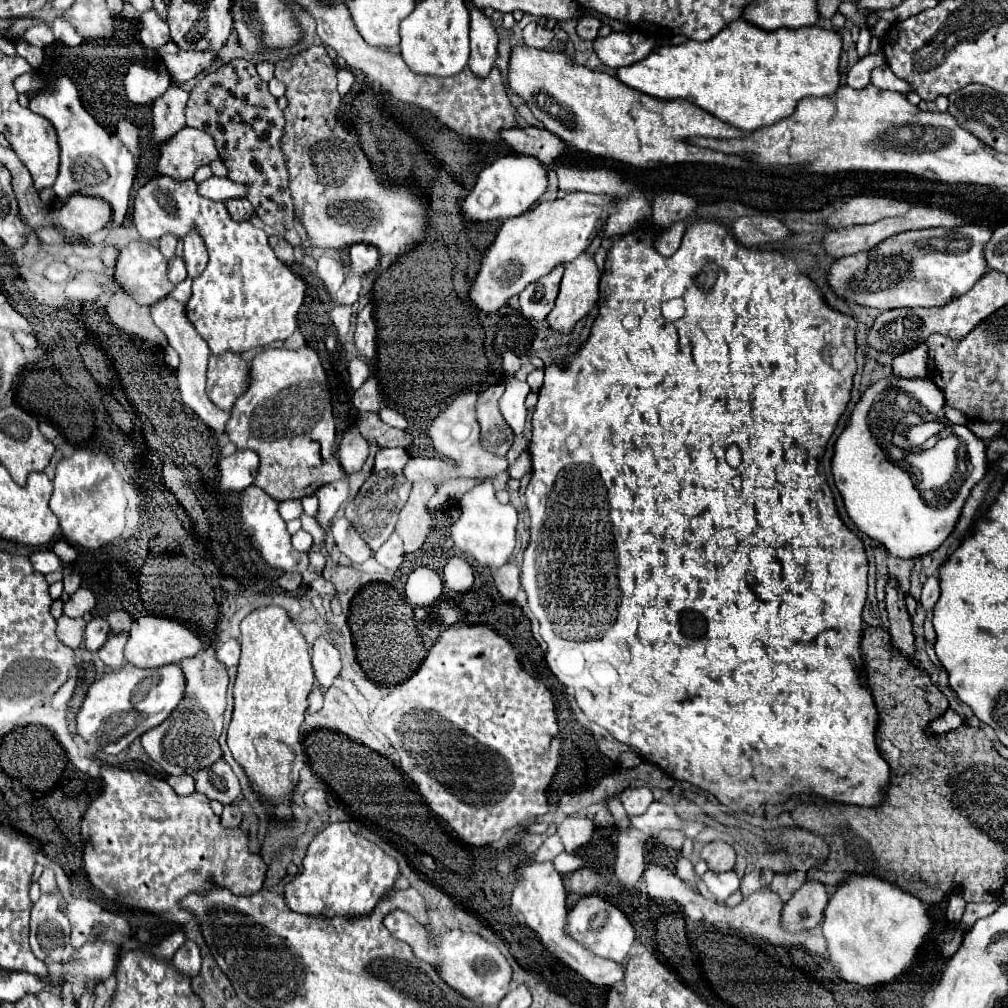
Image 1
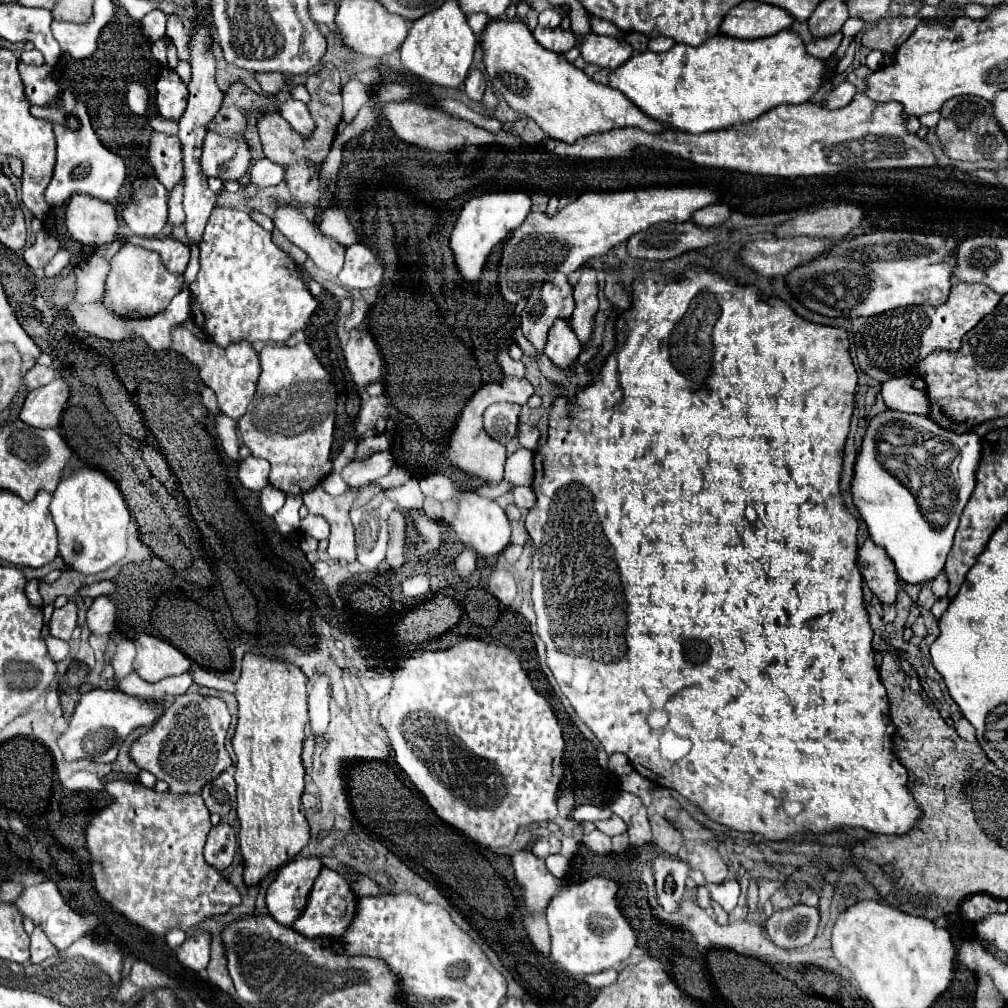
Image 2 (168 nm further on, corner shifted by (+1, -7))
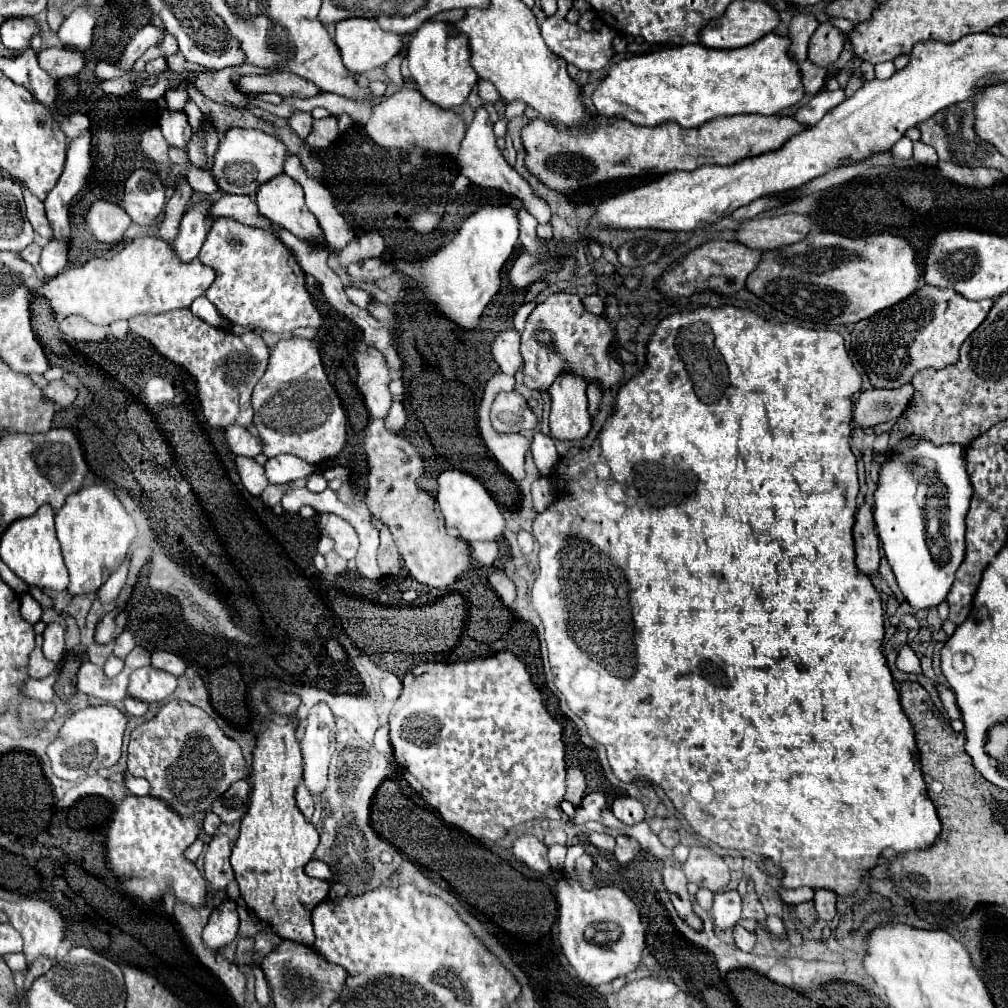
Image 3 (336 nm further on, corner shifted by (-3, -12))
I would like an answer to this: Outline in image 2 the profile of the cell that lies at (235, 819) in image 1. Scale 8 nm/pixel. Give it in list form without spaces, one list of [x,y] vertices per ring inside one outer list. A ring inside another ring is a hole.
[[[220,823],[212,827],[208,833],[204,857],[212,867],[224,871],[232,863],[236,847],[238,847],[238,839],[236,839],[234,829],[228,823]]]

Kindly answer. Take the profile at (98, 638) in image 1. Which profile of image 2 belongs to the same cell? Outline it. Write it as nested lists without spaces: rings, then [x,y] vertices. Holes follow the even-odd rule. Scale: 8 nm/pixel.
[[[96,597],[86,613],[86,625],[92,635],[110,635],[114,629],[114,605],[108,597]]]

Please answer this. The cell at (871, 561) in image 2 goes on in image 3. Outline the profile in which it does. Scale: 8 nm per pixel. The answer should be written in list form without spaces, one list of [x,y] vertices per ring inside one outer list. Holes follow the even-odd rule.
[[[862,504],[856,512],[854,522],[854,546],[856,546],[856,564],[860,572],[872,576],[878,572],[880,564],[880,552],[878,552],[878,534],[874,528],[874,516],[872,506]]]

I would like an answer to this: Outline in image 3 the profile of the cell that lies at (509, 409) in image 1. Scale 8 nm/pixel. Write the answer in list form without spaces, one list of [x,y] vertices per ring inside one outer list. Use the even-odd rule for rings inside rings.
[[[536,432],[532,438],[532,458],[542,476],[552,476],[552,470],[556,468],[556,462],[560,462],[562,456],[558,454],[554,440],[550,436]]]

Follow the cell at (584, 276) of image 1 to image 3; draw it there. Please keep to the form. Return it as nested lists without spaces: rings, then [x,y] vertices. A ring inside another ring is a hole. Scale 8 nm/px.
[[[564,374],[550,388],[550,432],[558,440],[586,438],[592,428],[584,382],[584,378]]]

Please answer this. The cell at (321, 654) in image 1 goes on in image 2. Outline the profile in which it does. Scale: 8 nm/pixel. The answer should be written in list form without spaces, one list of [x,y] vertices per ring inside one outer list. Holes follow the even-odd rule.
[[[326,673],[318,675],[312,683],[312,691],[308,695],[308,715],[310,715],[310,729],[316,737],[322,735],[328,723],[328,699],[332,695],[330,677]]]

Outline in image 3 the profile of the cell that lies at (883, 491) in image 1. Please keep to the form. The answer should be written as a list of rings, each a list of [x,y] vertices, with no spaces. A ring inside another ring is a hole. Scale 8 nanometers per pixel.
[[[904,442],[904,452],[890,454],[888,460],[882,466],[880,482],[876,488],[876,506],[874,506],[874,520],[876,530],[882,540],[882,546],[886,550],[888,562],[896,574],[898,586],[906,598],[906,602],[916,610],[928,610],[936,608],[946,600],[946,594],[954,582],[954,574],[960,568],[964,560],[964,518],[970,508],[972,498],[972,484],[968,480],[966,468],[964,468],[964,446],[946,444],[946,446],[934,446],[930,442],[916,442],[910,446],[910,442]],[[932,476],[942,486],[942,492],[930,490]],[[930,496],[942,498],[942,504],[938,512],[930,512],[926,506],[926,500]]]

